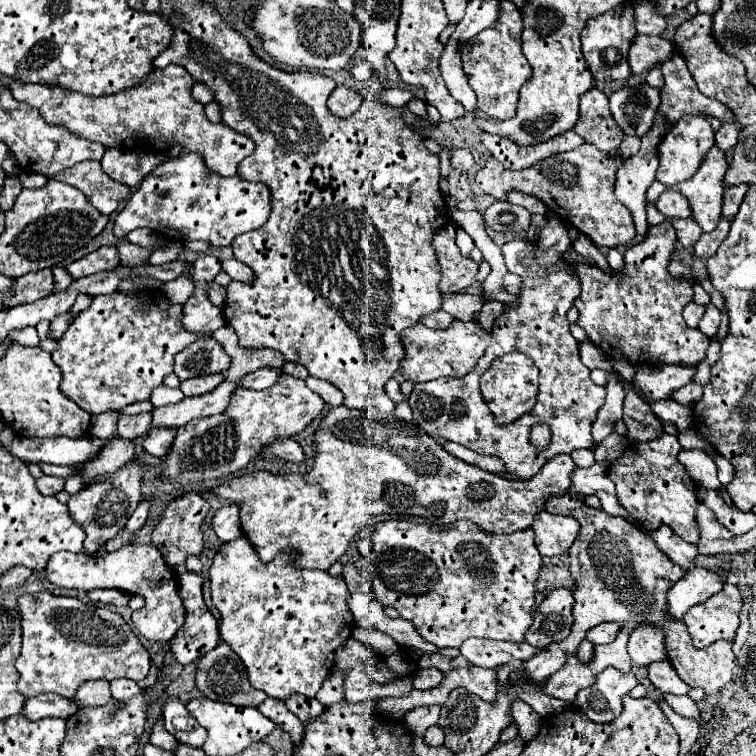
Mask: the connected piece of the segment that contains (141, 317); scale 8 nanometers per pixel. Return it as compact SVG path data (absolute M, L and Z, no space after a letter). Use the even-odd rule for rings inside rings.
M145 290L133 296L111 292L105 296L95 296L91 306L77 314L71 328L57 342L53 352L53 362L63 370L61 390L91 416L101 412L115 412L127 404L149 400L153 388L157 388L163 378L173 372L173 358L177 352L185 350L191 342L199 340L193 332L181 326L181 306L171 304L161 290Z

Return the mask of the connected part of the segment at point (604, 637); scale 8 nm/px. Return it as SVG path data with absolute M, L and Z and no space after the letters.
M605 622L605 624L599 624L599 626L591 628L591 630L587 632L587 640L589 640L591 644L609 644L609 642L615 640L615 636L619 634L619 630L621 630L619 624L615 624L615 622Z

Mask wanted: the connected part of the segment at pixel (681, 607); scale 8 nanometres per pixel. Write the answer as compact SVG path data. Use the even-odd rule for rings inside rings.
M693 566L669 590L669 594L667 594L669 614L673 618L683 620L683 616L687 614L687 610L691 608L691 604L701 604L703 600L707 600L713 594L717 594L723 588L725 578L727 578L725 572L717 572L717 570L707 570L707 568Z

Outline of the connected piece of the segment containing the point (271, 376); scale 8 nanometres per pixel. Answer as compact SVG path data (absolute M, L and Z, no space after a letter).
M259 368L257 372L251 372L243 376L243 380L237 384L239 388L253 388L253 390L265 390L271 384L277 382L277 368Z

